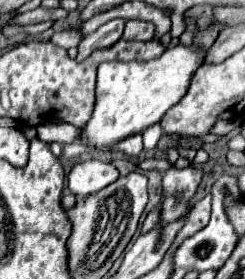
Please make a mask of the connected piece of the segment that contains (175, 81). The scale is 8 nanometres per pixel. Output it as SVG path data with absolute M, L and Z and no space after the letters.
M191 43L187 47L167 47L161 57L151 61L101 63L97 75L97 103L91 121L83 127L83 143L91 147L113 147L121 139L159 123L161 117L187 93L191 77L203 65L203 59L205 51Z

